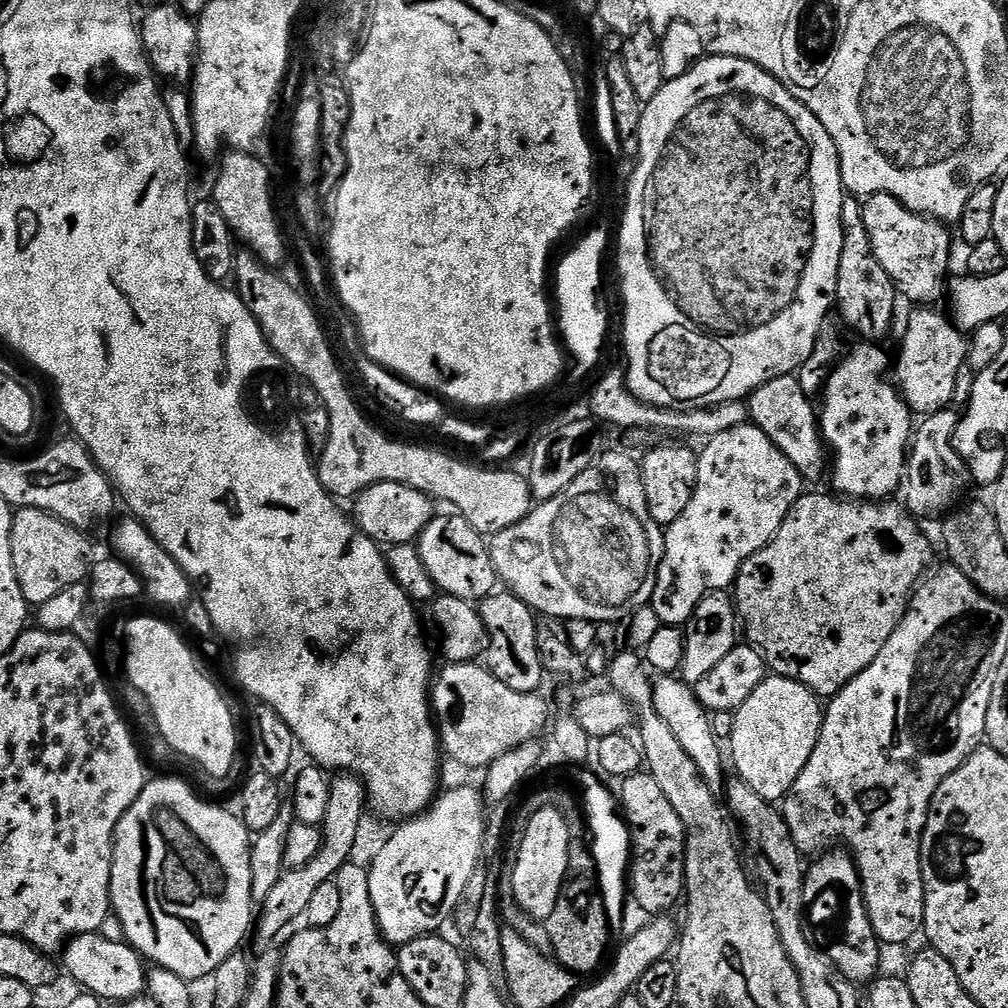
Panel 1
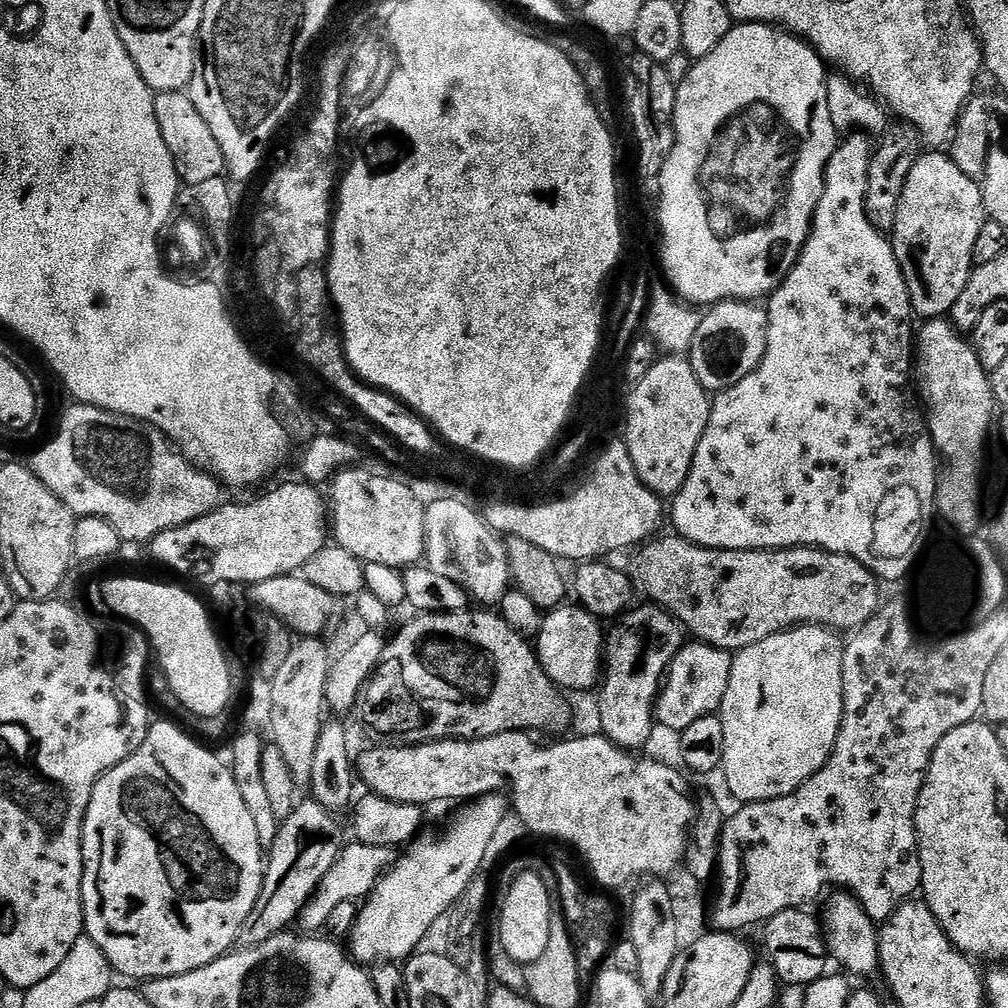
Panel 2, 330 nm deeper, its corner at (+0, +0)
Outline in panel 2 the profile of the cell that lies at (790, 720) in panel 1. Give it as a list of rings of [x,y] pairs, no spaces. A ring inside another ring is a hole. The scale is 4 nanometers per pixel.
[[[797,624],[733,655],[730,686],[718,715],[725,739],[723,768],[734,794],[744,802],[777,800],[797,792],[830,758],[844,717],[845,645],[839,638],[822,624]]]

